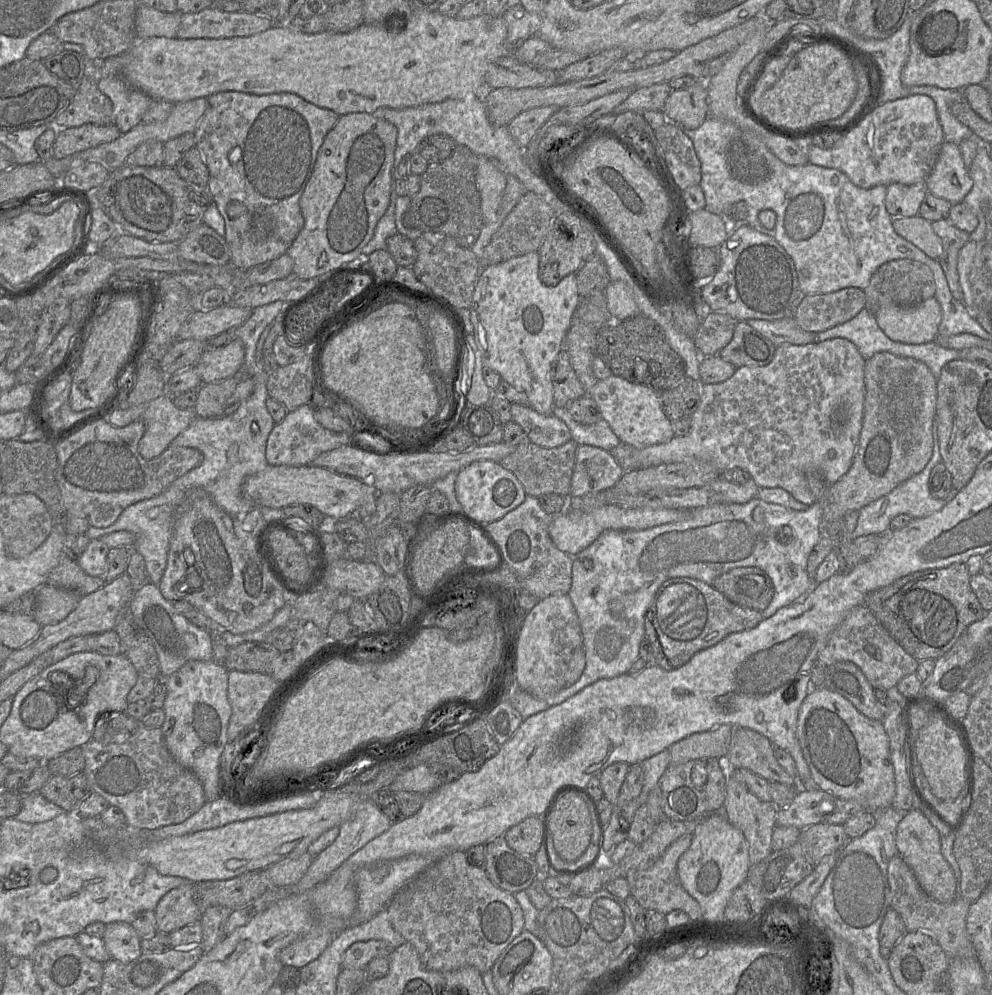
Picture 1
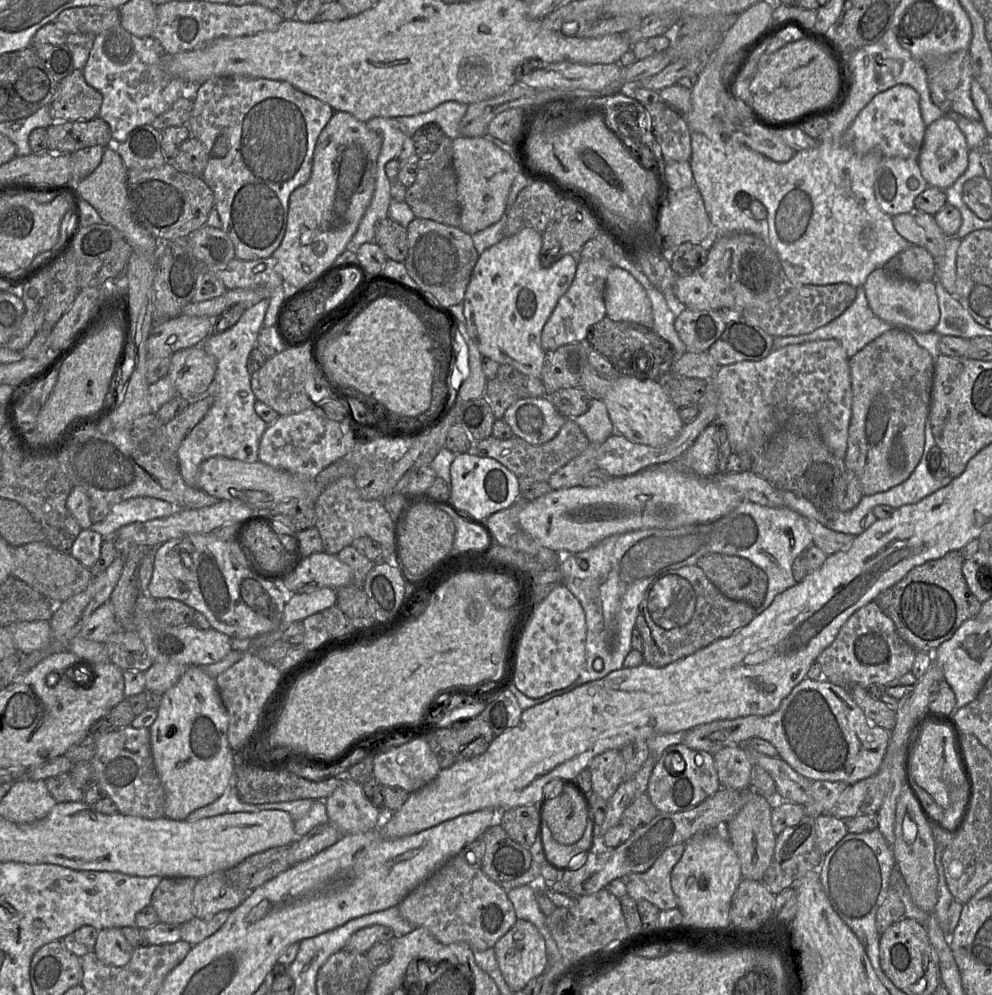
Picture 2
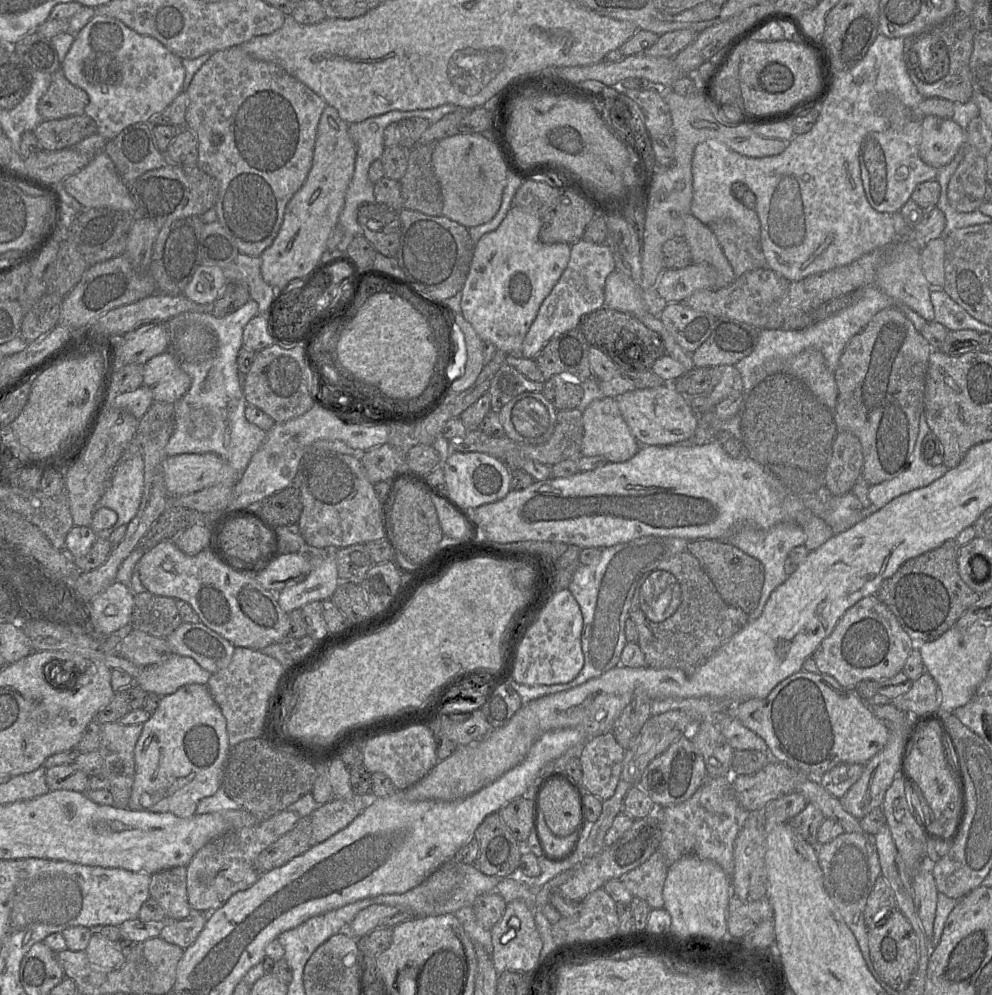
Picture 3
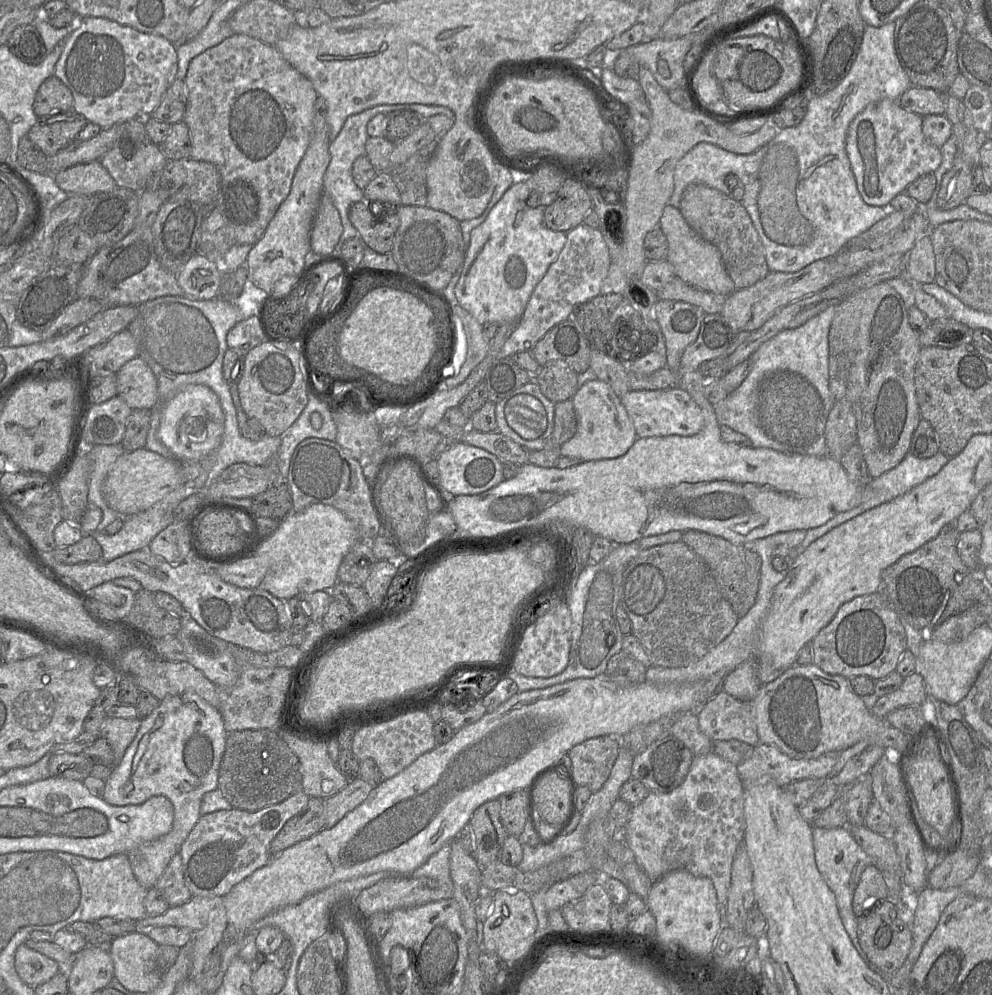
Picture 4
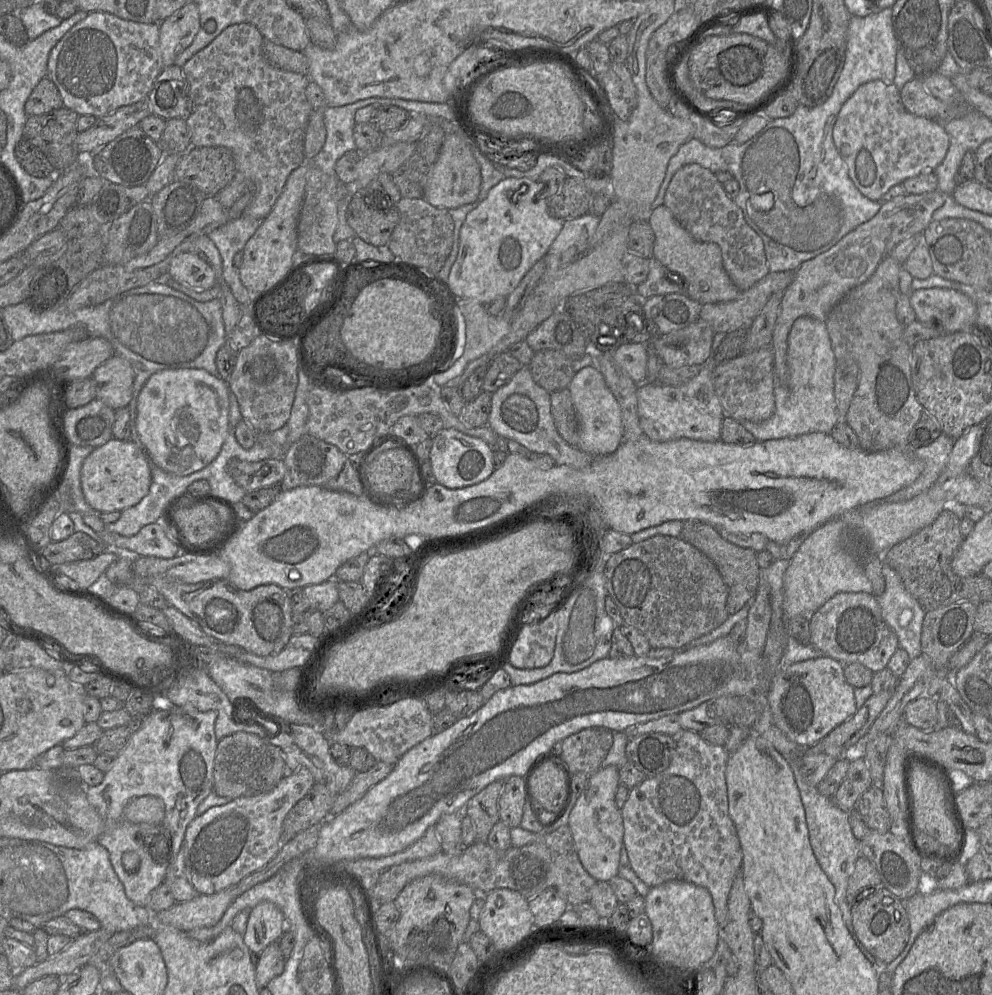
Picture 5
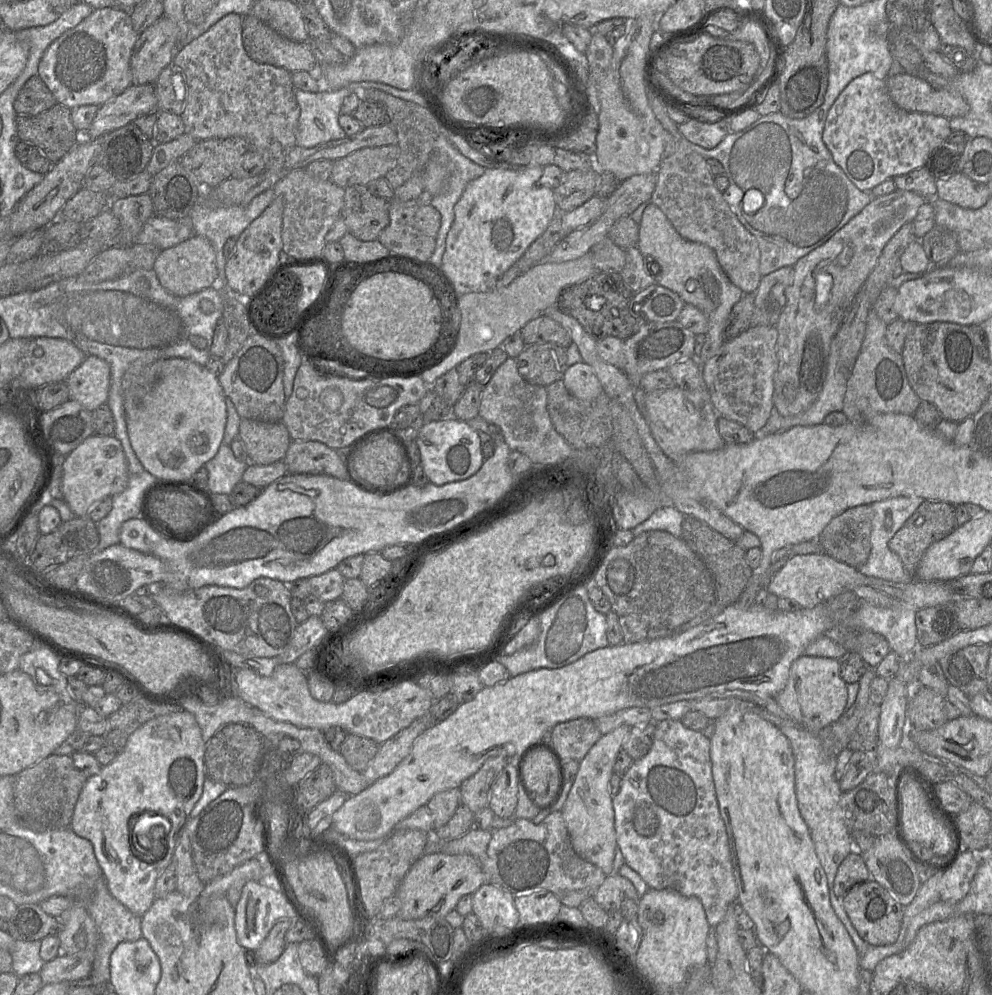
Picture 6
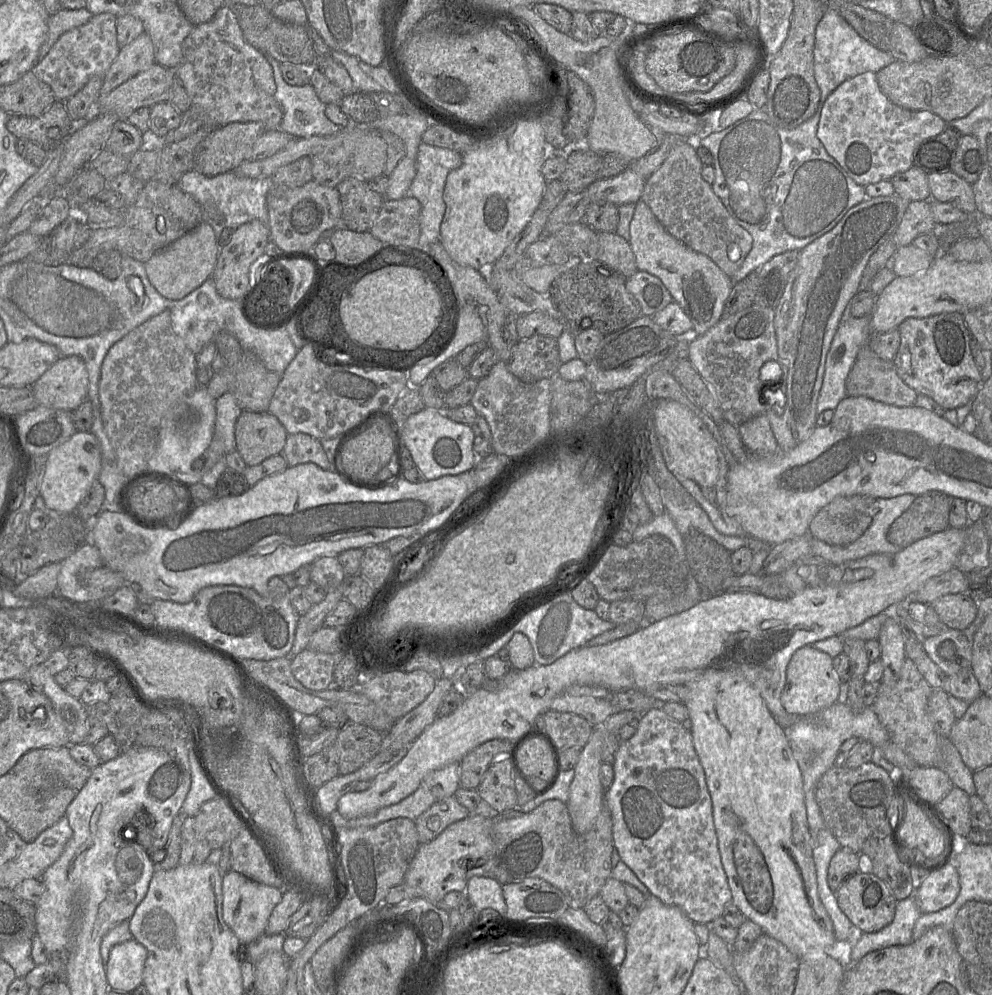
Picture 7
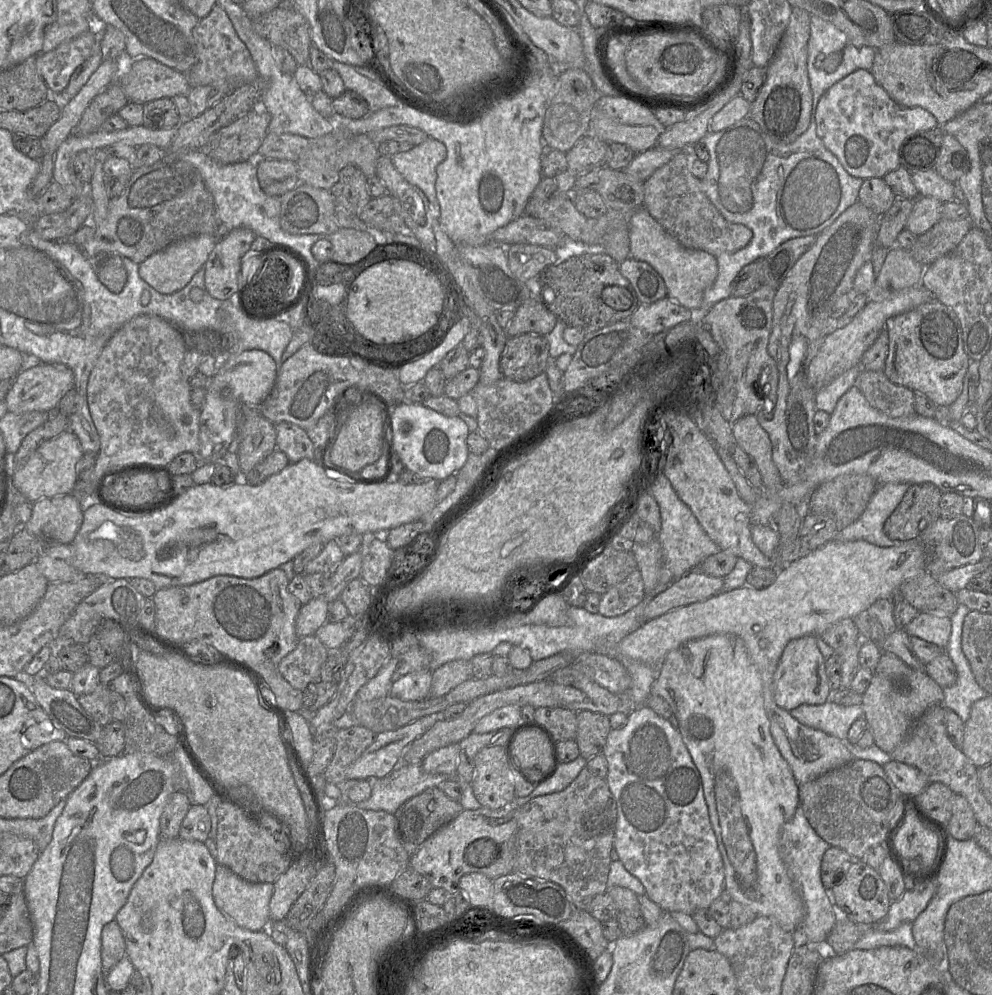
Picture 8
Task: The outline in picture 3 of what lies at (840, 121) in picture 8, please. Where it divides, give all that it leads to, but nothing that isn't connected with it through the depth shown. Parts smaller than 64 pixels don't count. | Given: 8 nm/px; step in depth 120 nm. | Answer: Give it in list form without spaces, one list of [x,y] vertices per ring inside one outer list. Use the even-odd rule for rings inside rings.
[[[914,117],[901,130],[888,128],[868,133],[862,140],[859,152],[861,178],[870,205],[878,212],[895,213],[911,199],[915,187],[934,180],[938,169],[924,163],[919,156],[921,120]]]

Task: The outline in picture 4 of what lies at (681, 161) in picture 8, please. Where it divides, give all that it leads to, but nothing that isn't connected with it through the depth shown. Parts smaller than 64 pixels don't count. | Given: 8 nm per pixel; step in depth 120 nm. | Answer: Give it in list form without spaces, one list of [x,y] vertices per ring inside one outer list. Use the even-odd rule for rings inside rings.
[[[691,184],[682,195],[679,210],[700,237],[720,250],[725,268],[737,290],[754,285],[770,273],[763,244],[741,202],[706,185]]]

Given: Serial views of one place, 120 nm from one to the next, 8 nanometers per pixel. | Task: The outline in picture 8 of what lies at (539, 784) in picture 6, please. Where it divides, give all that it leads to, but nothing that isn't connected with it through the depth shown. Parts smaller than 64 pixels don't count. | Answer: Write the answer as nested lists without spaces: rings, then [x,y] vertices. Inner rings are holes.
[[[528,729],[520,732],[512,744],[512,753],[525,770],[537,770],[541,773],[539,776],[535,776],[534,779],[550,774],[553,769],[550,744],[546,736],[537,729]]]

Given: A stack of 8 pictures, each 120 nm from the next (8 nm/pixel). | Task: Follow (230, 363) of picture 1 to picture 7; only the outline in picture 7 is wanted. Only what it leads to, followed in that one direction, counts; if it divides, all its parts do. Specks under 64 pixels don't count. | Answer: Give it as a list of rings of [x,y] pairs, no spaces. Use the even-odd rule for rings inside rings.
[[[61,357],[32,384],[37,405],[72,411],[88,394],[88,373],[83,359]]]

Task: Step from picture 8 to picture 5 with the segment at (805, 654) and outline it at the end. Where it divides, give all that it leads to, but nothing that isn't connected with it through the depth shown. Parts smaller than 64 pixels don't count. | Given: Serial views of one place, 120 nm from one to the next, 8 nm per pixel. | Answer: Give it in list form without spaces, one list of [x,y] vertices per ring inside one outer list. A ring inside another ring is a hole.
[[[822,655],[790,664],[774,675],[767,699],[775,725],[789,740],[811,747],[856,713],[854,687],[846,681],[843,667],[839,661]]]

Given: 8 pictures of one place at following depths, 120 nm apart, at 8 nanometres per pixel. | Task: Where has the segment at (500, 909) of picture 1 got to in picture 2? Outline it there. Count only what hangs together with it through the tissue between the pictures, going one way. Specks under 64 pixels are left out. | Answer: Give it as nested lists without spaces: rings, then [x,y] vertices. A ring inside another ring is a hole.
[[[458,855],[448,860],[429,878],[409,892],[397,905],[400,915],[415,927],[425,928],[440,943],[466,943],[471,950],[486,950],[495,945],[515,924],[517,917],[507,892],[480,869],[467,864]]]

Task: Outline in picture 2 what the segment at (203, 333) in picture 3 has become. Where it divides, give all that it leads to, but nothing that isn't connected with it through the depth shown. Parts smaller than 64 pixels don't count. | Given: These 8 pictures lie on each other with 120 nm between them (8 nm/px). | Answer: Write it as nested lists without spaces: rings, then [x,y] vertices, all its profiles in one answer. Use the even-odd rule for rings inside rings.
[[[264,299],[246,309],[239,320],[222,333],[212,332],[201,346],[216,360],[216,371],[206,393],[214,402],[205,416],[181,441],[176,455],[184,482],[197,488],[201,464],[208,458],[223,456],[242,462],[258,460],[258,449],[262,435],[268,425],[254,410],[256,397],[251,389],[251,374],[247,369],[250,351],[257,345],[259,331],[263,327],[269,299]]]

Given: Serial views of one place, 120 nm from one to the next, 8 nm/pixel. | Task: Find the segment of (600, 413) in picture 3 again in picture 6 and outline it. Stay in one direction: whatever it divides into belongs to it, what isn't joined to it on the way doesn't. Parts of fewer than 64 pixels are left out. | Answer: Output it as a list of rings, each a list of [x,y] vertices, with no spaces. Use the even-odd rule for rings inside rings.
[[[584,361],[569,366],[564,373],[563,382],[569,393],[580,400],[593,401],[603,393],[593,368]]]

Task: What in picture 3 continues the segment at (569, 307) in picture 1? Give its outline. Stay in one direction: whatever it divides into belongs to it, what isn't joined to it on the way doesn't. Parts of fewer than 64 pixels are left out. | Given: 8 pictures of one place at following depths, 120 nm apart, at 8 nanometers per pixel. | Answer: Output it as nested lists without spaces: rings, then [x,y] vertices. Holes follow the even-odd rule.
[[[512,206],[498,228],[484,234],[476,244],[469,274],[461,291],[462,314],[481,340],[493,343],[497,349],[514,357],[523,357],[524,338],[541,304],[560,279],[570,260],[571,245],[541,242],[539,239],[541,226],[541,218],[520,207]]]

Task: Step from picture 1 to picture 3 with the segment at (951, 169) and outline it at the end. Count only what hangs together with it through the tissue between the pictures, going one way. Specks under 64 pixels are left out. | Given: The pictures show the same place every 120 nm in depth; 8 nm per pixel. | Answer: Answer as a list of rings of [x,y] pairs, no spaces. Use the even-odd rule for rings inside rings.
[[[925,116],[921,119],[919,156],[940,169],[949,164],[966,141],[965,130],[952,118]]]

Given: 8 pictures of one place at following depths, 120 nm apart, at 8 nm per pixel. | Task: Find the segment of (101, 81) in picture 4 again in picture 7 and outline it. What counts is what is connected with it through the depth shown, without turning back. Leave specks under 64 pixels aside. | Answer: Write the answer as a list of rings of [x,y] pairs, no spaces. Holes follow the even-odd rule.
[[[111,13],[93,15],[85,24],[62,34],[47,55],[33,67],[35,75],[47,83],[59,101],[76,94],[93,76],[103,77],[117,58],[117,17]]]

